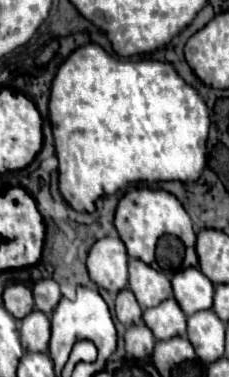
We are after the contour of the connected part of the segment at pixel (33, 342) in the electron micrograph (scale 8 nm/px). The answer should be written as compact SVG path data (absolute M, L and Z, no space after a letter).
M31 310L19 322L19 340L23 348L29 352L47 352L49 336L51 336L51 322L39 310Z

